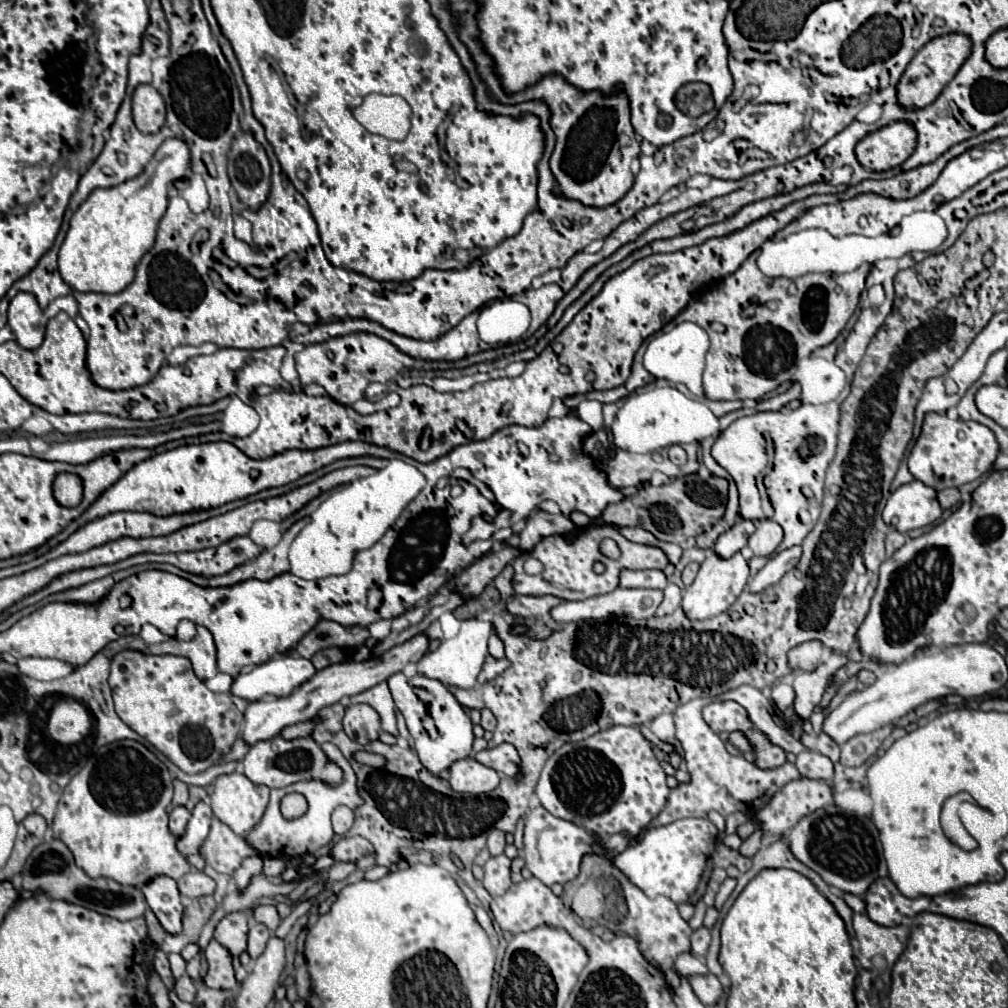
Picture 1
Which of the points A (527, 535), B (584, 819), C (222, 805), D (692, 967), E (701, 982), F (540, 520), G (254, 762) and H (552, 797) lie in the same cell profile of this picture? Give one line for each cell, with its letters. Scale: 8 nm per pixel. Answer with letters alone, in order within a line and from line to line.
A F
B H
C
D
E
G

